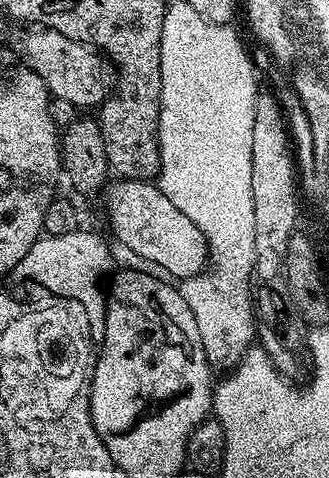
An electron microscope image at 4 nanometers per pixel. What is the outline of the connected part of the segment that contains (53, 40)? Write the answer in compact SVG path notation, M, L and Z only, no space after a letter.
M29 28L21 38L20 61L45 81L50 95L78 108L100 107L115 86L115 67L108 58L83 42L73 42L54 30Z

